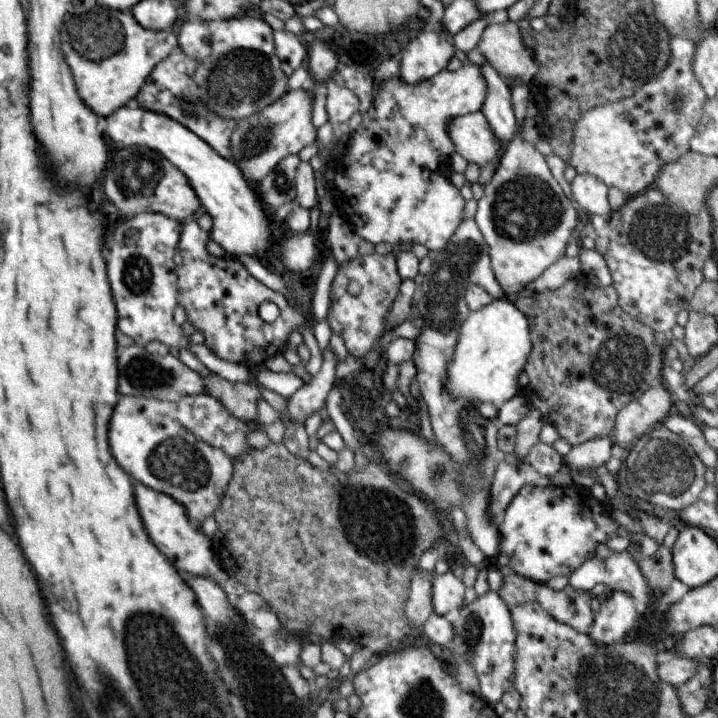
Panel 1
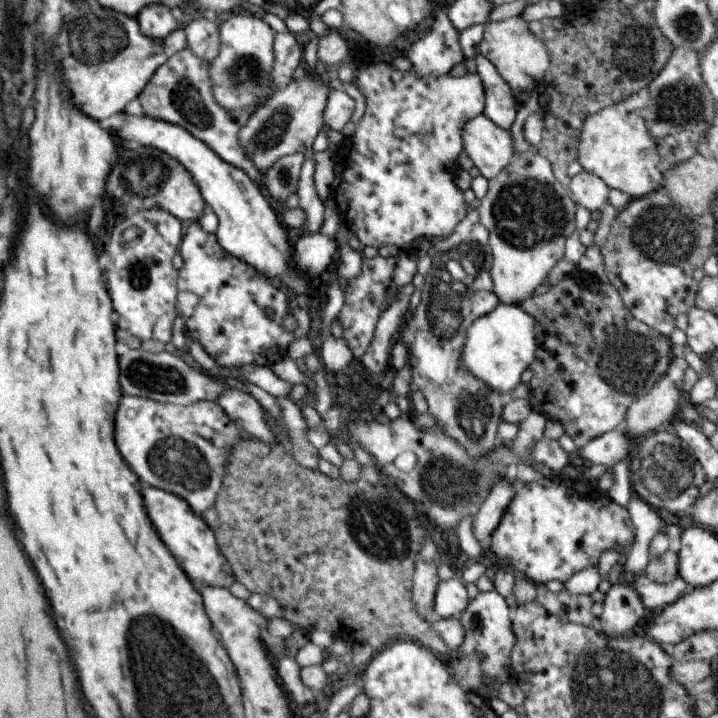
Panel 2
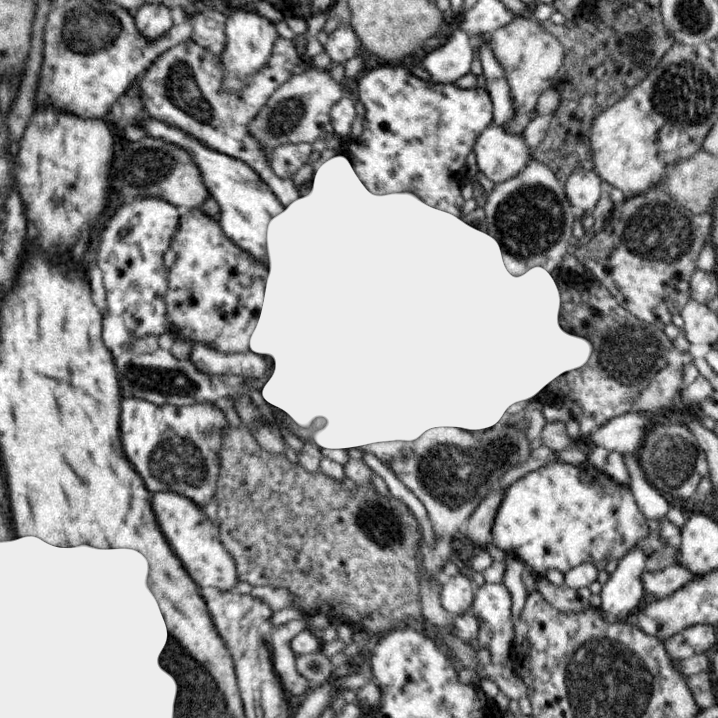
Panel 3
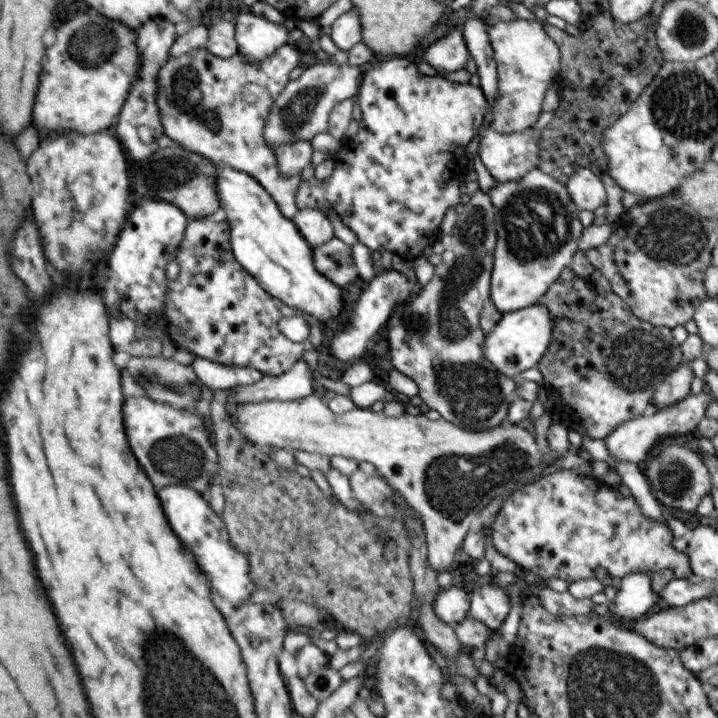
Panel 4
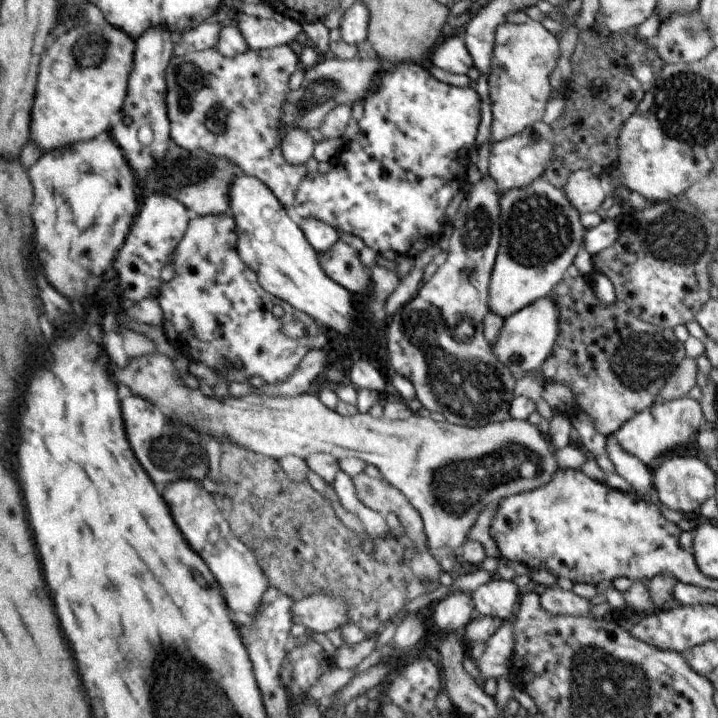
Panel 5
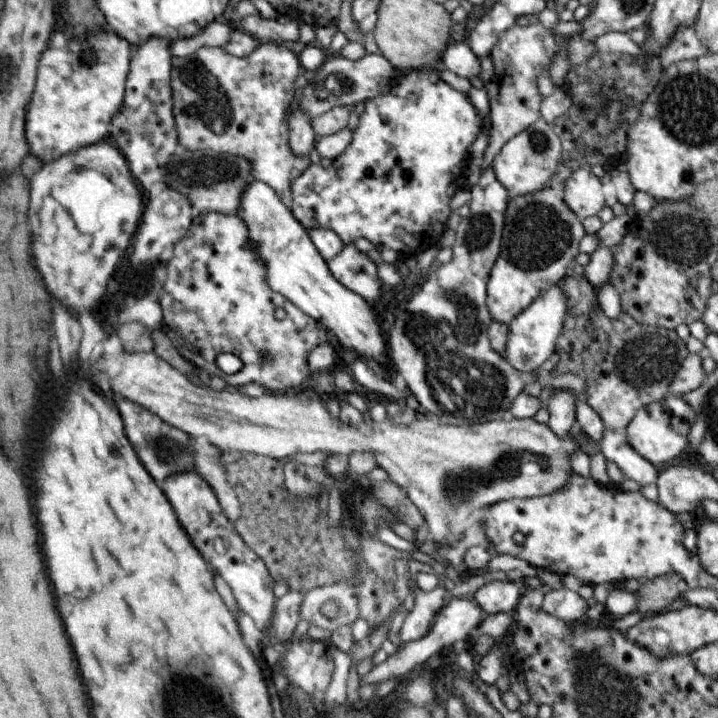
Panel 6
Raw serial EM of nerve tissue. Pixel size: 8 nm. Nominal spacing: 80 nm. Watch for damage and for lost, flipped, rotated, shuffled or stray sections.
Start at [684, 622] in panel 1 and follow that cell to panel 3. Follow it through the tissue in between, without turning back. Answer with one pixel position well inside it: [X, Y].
[702, 602]

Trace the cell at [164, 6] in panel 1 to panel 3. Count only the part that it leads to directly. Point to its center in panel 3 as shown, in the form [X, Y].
[153, 20]

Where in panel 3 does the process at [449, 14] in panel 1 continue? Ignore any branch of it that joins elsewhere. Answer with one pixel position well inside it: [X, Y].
[488, 15]

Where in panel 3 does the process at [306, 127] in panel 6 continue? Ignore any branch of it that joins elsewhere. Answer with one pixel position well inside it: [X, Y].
[285, 161]

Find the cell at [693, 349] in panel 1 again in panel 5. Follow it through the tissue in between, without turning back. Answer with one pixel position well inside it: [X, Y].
[717, 320]

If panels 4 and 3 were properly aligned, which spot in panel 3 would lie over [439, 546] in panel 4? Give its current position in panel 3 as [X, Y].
[441, 538]

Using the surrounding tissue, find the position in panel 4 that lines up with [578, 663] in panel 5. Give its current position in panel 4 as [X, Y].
[578, 663]

